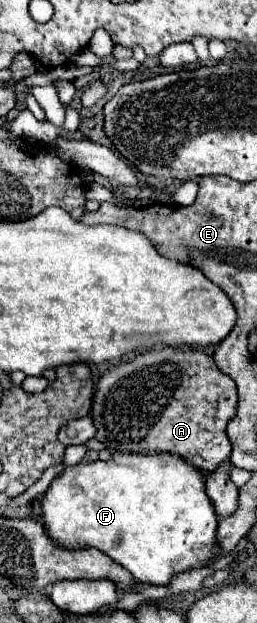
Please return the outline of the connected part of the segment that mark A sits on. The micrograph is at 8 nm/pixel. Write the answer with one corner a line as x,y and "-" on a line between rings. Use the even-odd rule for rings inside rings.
152,349
136,355
130,361
122,361
112,369
100,373
98,389
92,403
92,421
96,427
96,439
102,441
110,451
118,453
148,453
148,451
170,451
178,453
194,467
210,473
222,461
230,459
232,443
226,435
226,425
236,413
236,385
234,381
218,371
212,357
202,351
180,351
180,349

